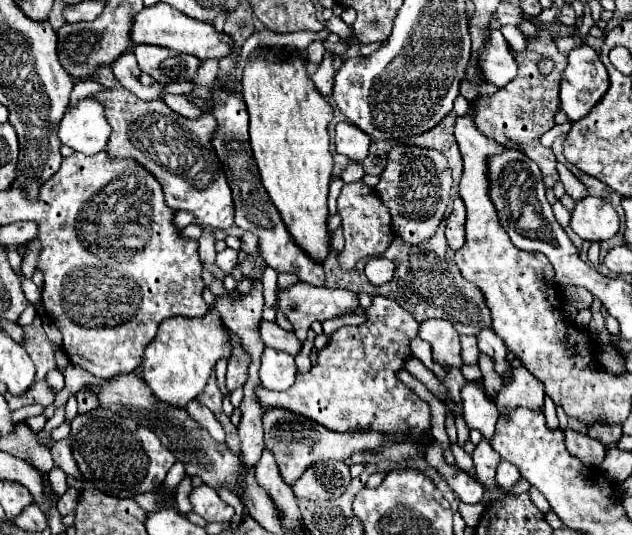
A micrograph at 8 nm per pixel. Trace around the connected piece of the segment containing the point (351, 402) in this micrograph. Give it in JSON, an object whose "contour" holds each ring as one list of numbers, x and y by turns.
{"contour":[[372,296,372,306,370,306,368,310,364,310,364,314,366,314,366,322,364,322,364,324,360,324,360,326,342,326,340,330,336,330,336,332,330,336,330,342,318,352,318,364,312,366,312,370,306,372,306,374,296,374,296,382,294,382,288,390,284,390,284,392,274,392,274,390,266,390,264,386,260,386,260,388,256,390,256,398,258,398,260,406,262,406,264,410,268,410,268,408,284,408,284,410,290,410,290,412,300,414,300,416,304,416,304,418,312,418,314,422,320,422,322,426,328,426,330,430,336,430,336,432,384,430,386,434,396,434,396,436,400,436,400,438,402,438,404,432,410,432,410,430,412,430,414,434,424,434,424,432,428,432,428,430,430,430,430,410,428,410,428,404,422,402,410,388,406,388,406,386,396,378,396,372,402,368,404,358,410,354,408,340,418,334,418,322,412,318,412,314,408,314,404,308,400,308,394,300,384,298,384,296]]}

